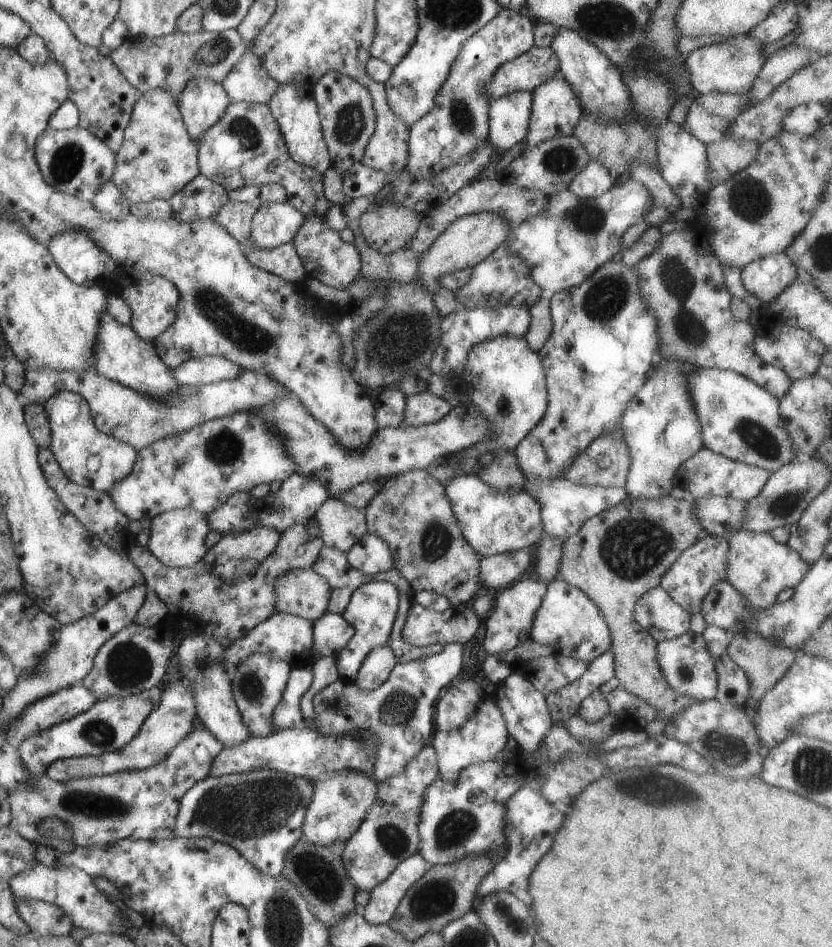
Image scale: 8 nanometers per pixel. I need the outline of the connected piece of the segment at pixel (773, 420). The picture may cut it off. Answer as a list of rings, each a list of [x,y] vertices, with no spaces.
[[[697,367],[689,374],[687,387],[703,431],[704,446],[722,456],[768,472],[799,460],[792,450],[790,437],[783,425],[779,398],[731,370]]]

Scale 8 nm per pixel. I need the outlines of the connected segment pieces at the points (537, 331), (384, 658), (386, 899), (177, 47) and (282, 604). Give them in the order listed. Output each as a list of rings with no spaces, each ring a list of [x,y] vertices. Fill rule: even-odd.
[[[549,295],[541,296],[530,306],[531,323],[525,339],[530,350],[538,352],[550,336],[554,322],[551,317]]]
[[[390,644],[374,647],[361,662],[354,685],[364,690],[378,688],[399,661]]]
[[[418,853],[401,861],[385,881],[371,890],[371,897],[362,916],[373,925],[386,925],[394,916],[398,903],[406,891],[431,868],[430,863]]]
[[[202,29],[195,33],[172,32],[153,39],[129,36],[111,52],[110,58],[139,94],[160,89],[178,100],[187,82],[209,79],[221,83],[247,48],[236,29],[222,32]]]
[[[310,569],[286,571],[277,578],[275,610],[317,621],[328,612],[331,597],[329,582]]]

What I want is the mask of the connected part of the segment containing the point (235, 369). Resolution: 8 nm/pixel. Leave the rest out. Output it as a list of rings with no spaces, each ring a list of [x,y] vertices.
[[[206,355],[183,362],[173,370],[174,378],[181,385],[209,385],[218,381],[238,378],[243,368],[227,358]]]

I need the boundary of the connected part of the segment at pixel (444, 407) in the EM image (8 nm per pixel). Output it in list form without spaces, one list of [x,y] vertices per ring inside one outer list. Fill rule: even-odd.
[[[428,391],[406,397],[404,420],[401,426],[419,427],[442,420],[453,407],[444,398]]]

